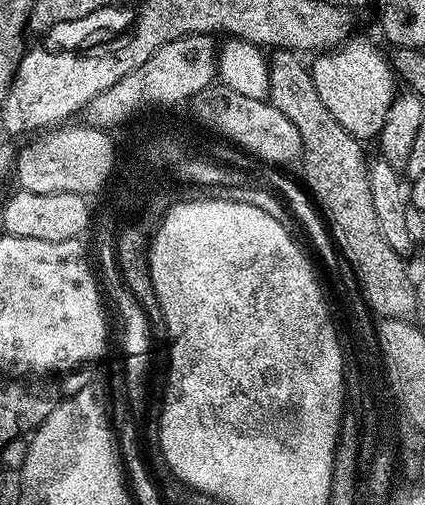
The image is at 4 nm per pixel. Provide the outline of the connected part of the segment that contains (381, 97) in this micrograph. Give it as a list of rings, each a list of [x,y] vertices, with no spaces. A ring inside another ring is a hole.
[[[350,36],[340,46],[318,53],[314,57],[317,59],[311,62],[311,73],[315,92],[319,92],[319,100],[323,100],[327,112],[331,112],[331,116],[335,116],[335,120],[339,120],[339,124],[343,124],[343,128],[347,128],[347,132],[351,132],[351,136],[355,136],[359,140],[376,139],[387,120],[387,112],[399,93],[399,87],[397,87],[399,82],[395,77],[390,59],[386,55],[385,58],[381,55],[380,48],[369,38],[357,37]]]

